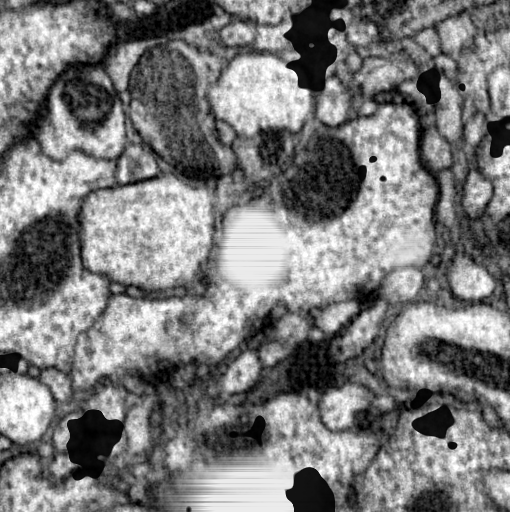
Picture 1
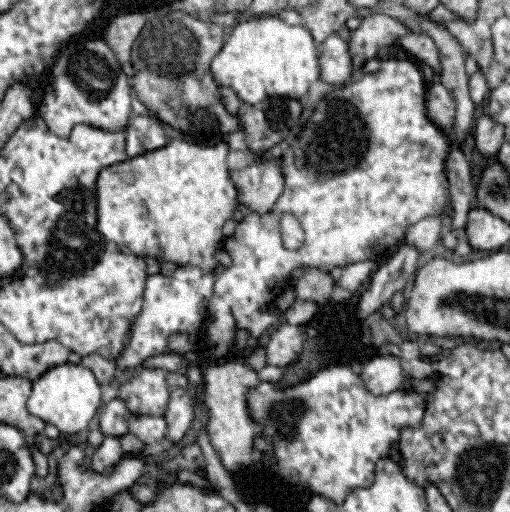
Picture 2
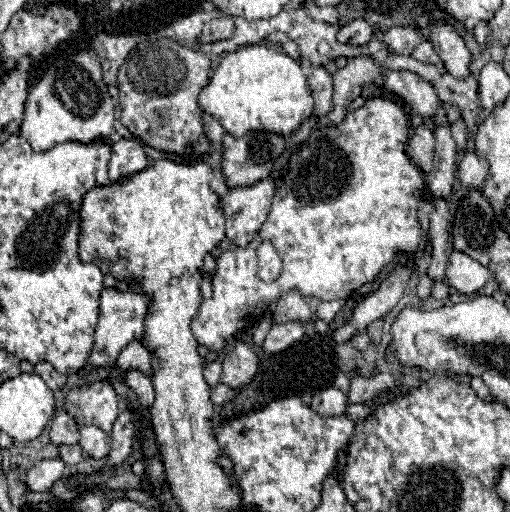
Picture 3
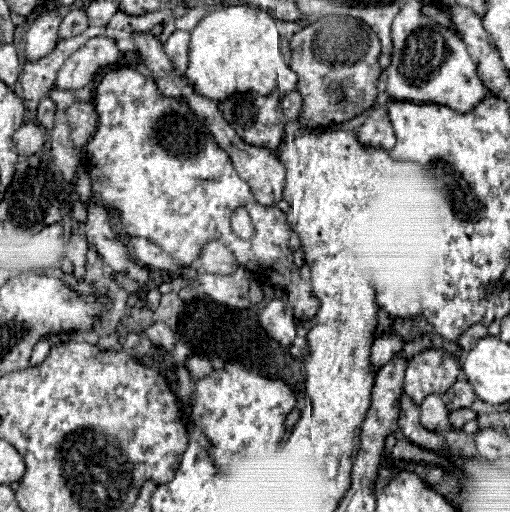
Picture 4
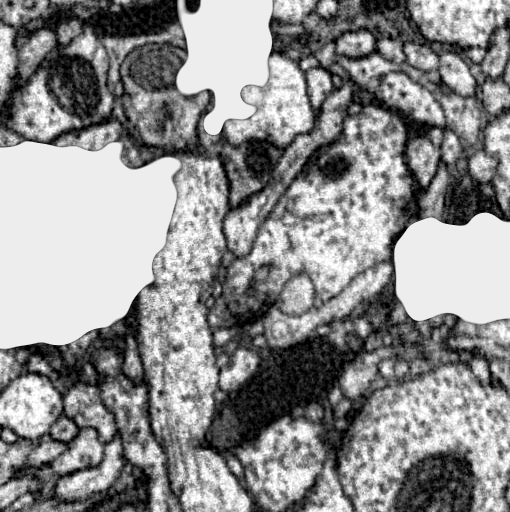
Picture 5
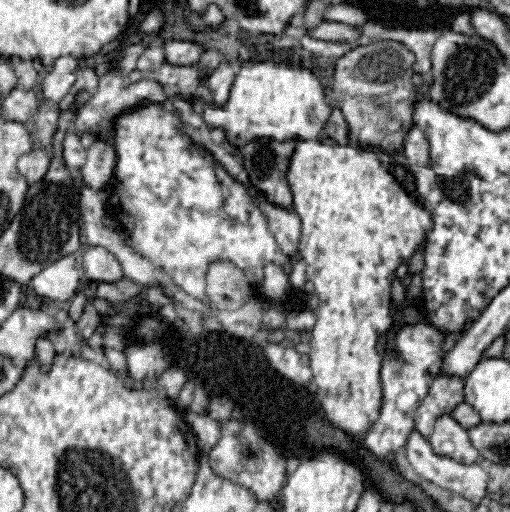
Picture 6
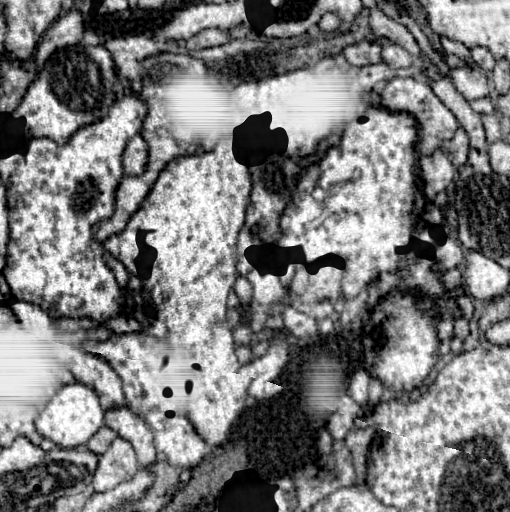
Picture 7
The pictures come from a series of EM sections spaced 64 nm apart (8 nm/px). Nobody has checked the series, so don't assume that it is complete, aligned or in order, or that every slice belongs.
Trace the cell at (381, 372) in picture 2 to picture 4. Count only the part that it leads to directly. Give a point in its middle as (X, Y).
(198, 368)

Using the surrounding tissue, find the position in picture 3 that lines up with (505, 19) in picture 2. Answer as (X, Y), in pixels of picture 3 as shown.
(492, 60)

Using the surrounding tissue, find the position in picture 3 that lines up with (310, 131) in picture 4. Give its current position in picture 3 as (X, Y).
(194, 155)

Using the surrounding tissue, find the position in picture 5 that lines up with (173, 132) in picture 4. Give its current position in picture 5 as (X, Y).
(331, 170)

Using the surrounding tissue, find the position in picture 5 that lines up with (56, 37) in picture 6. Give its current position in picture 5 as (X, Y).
(482, 30)

